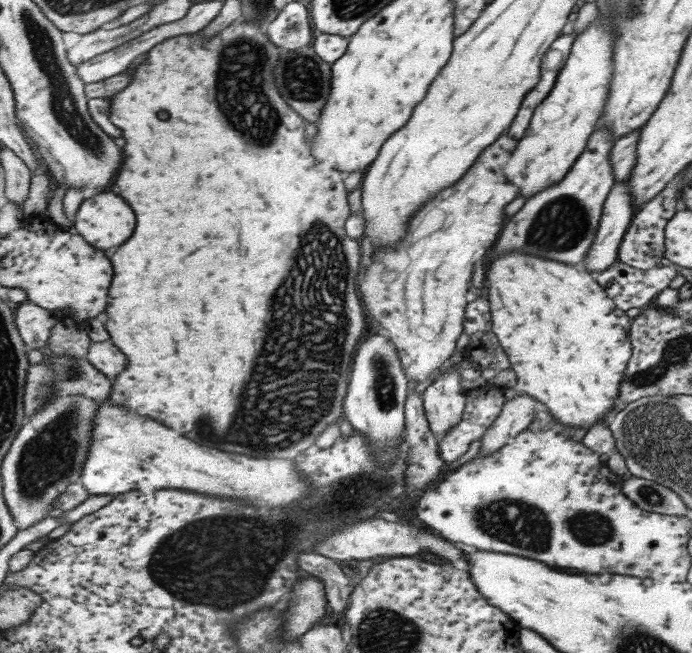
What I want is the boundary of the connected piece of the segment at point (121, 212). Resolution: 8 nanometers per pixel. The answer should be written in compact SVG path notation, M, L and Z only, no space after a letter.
M105 192L93 198L89 198L88 195L77 211L74 231L93 247L99 250L111 250L111 248L119 248L119 244L125 244L135 234L135 228L137 228L137 218L133 208L121 196L113 192Z

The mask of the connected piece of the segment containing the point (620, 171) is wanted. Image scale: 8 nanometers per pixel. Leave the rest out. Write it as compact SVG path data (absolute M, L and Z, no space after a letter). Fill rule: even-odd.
M640 129L627 137L618 140L611 151L610 166L616 183L629 181L637 164L637 147L640 140Z

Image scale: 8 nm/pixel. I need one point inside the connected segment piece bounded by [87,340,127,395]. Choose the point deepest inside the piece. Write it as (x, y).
(105, 356)

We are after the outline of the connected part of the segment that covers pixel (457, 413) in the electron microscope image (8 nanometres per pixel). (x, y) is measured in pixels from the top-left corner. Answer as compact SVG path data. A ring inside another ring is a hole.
M458 365L451 366L451 368L448 368L447 370L439 371L449 372L441 374L442 376L438 377L435 382L432 382L432 384L422 392L424 398L424 408L430 422L431 430L433 430L437 436L445 435L449 432L449 430L455 428L455 426L463 420L463 414L465 414L465 408L467 407L467 390L461 386L460 368Z

